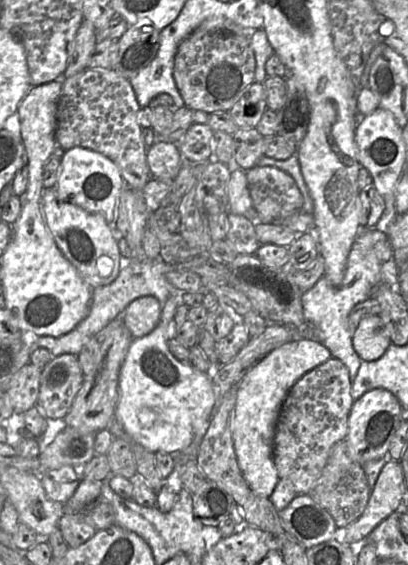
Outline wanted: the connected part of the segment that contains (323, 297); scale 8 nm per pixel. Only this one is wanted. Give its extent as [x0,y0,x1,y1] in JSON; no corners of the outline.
[302,233,383,385]

